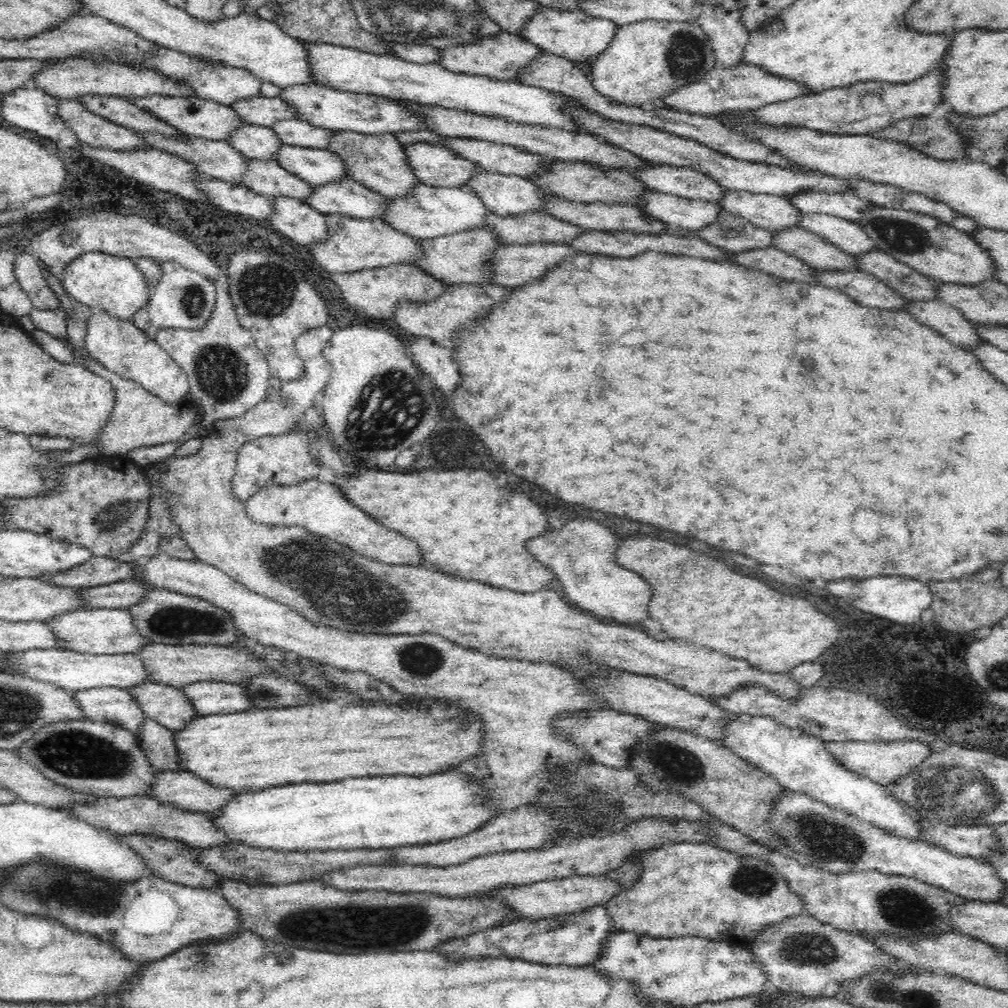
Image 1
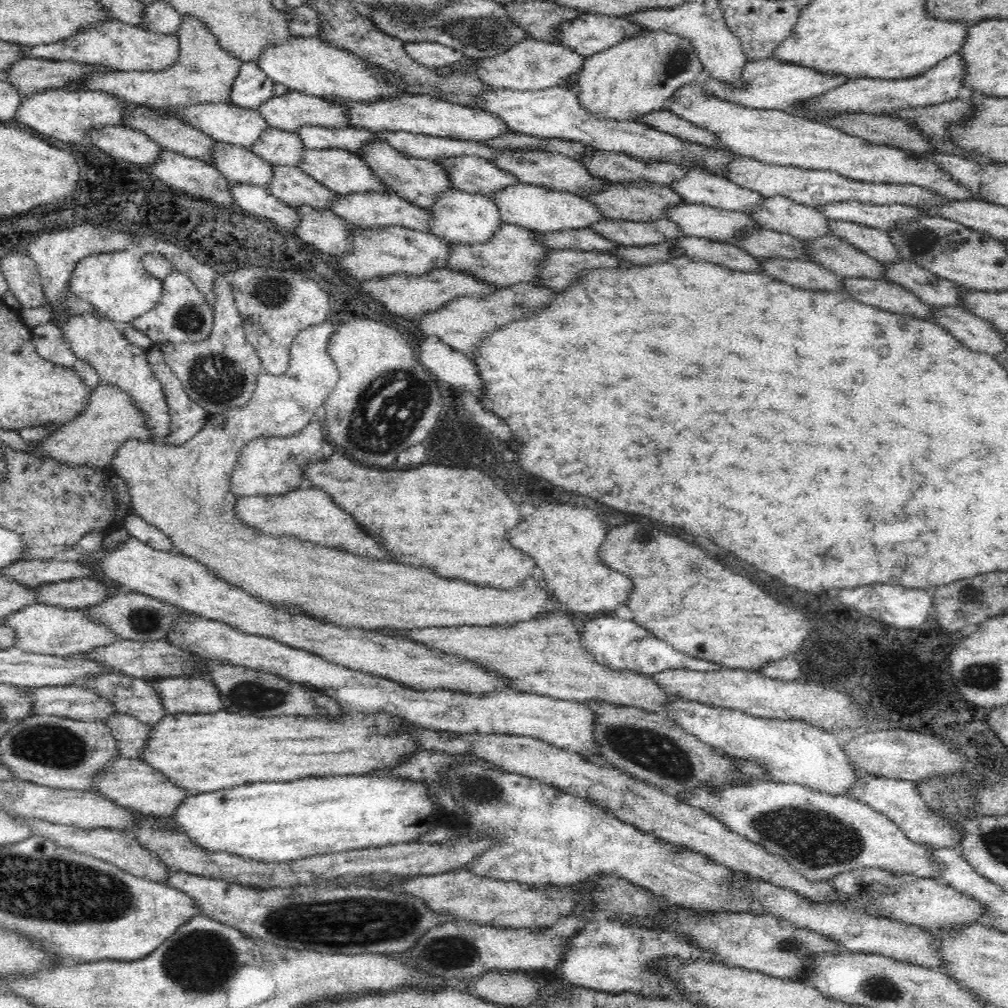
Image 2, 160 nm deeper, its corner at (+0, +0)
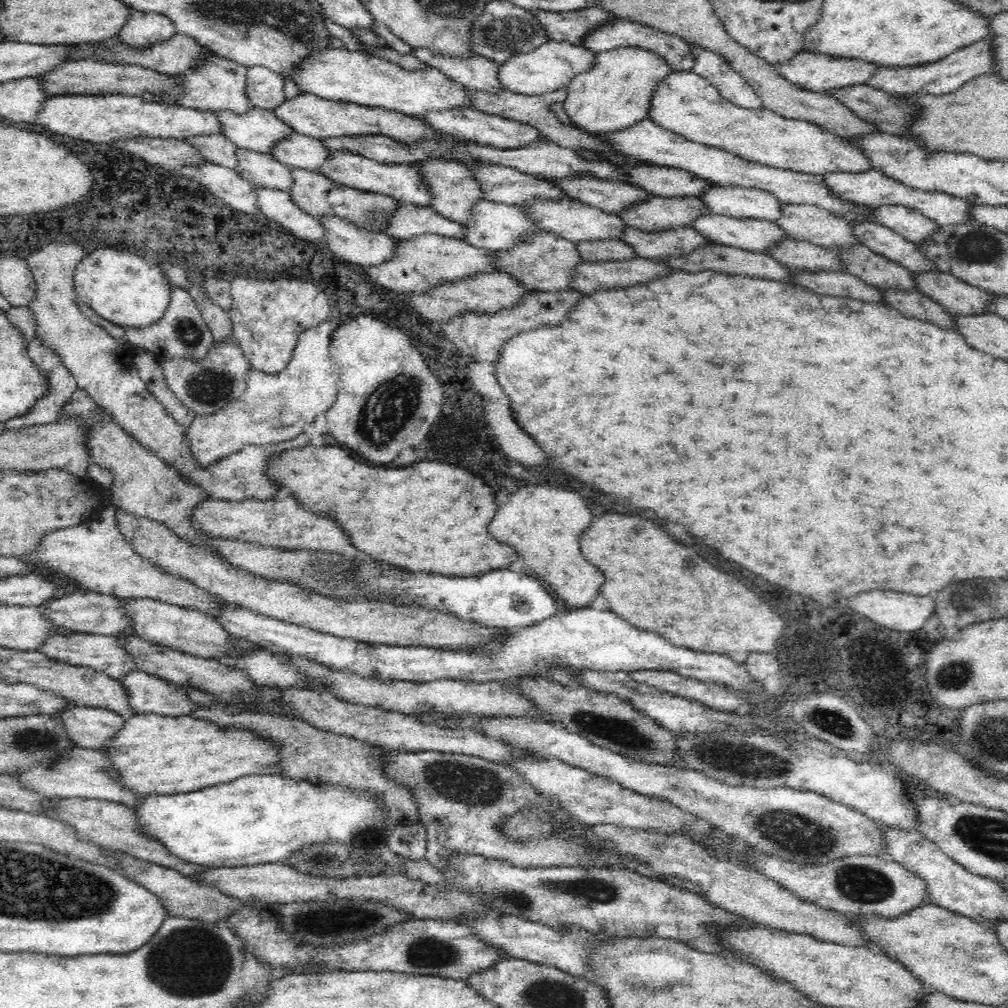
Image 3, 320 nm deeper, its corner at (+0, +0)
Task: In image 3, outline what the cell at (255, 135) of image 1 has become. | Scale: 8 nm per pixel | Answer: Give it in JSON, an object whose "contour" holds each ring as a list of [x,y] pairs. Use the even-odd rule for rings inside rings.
{"contour":[[[293,132],[276,141],[269,153],[286,166],[320,172],[320,165],[323,165],[330,150],[321,143],[321,139]]]}

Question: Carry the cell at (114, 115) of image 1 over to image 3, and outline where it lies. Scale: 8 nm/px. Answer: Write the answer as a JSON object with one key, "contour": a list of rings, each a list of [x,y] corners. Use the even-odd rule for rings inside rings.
{"contour":[[[220,133],[199,134],[198,136],[186,137],[185,143],[203,156],[203,160],[215,165],[222,165],[226,168],[235,167],[235,150],[237,146],[232,144]]]}

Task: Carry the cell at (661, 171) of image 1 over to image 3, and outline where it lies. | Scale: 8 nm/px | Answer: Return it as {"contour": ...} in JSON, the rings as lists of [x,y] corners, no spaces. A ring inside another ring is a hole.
{"contour":[[[712,185],[698,197],[710,213],[774,222],[781,205],[771,192],[738,185]]]}

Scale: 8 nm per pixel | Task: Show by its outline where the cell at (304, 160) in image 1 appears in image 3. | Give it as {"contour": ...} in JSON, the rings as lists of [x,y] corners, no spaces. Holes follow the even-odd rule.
{"contour":[[[348,151],[330,152],[327,159],[320,165],[322,176],[328,177],[338,185],[364,190],[372,193],[385,194],[391,196],[397,202],[414,203],[428,206],[432,194],[427,194],[427,188],[421,184],[416,169],[410,163],[380,163],[359,154]]]}

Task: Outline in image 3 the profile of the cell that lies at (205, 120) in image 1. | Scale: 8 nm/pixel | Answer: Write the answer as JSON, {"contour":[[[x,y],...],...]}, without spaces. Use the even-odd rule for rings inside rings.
{"contour":[[[228,109],[213,112],[219,122],[219,129],[237,148],[269,153],[271,146],[293,133],[293,130],[277,120],[273,110],[250,109],[232,111]]]}

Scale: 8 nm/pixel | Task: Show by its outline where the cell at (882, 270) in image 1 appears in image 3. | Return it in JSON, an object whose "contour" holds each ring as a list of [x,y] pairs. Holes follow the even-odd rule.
{"contour":[[[916,271],[911,277],[916,291],[943,306],[952,316],[984,313],[985,307],[996,297],[989,291],[940,271]]]}

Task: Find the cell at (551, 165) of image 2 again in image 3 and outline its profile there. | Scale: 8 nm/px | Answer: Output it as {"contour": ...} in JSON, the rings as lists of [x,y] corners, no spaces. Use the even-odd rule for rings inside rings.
{"contour":[[[572,174],[572,176],[554,179],[554,177],[540,177],[559,188],[571,199],[588,203],[593,207],[600,207],[604,211],[618,215],[619,212],[633,202],[652,197],[628,182],[600,178],[591,174]]]}

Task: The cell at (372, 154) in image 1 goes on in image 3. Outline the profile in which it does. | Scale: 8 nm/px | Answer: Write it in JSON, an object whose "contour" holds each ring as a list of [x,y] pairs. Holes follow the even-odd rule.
{"contour":[[[428,159],[416,161],[411,166],[416,169],[421,184],[427,188],[427,194],[432,194],[428,207],[444,218],[464,224],[471,215],[471,206],[476,199],[481,198],[479,184],[468,171],[467,165],[458,161]]]}

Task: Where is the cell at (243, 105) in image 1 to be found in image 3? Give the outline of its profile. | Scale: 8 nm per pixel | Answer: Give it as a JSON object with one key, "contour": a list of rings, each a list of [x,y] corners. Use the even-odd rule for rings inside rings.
{"contour":[[[301,93],[295,98],[284,99],[284,102],[273,108],[273,113],[277,120],[281,120],[293,132],[318,139],[346,135],[386,134],[398,141],[413,143],[422,137],[444,137],[429,126],[425,126],[421,120],[415,120],[415,117],[398,111],[353,102],[326,100],[310,93]]]}

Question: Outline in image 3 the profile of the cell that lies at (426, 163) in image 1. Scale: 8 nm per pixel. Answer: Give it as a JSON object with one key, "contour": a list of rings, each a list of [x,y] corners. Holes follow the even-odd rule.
{"contour":[[[468,163],[468,171],[477,180],[481,198],[497,203],[522,206],[536,197],[568,197],[544,178],[519,172],[502,165]]]}

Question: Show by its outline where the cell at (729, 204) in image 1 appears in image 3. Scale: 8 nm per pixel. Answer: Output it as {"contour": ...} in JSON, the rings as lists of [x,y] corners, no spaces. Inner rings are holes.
{"contour":[[[781,203],[775,223],[791,237],[823,247],[843,249],[857,242],[844,218],[808,203]]]}

